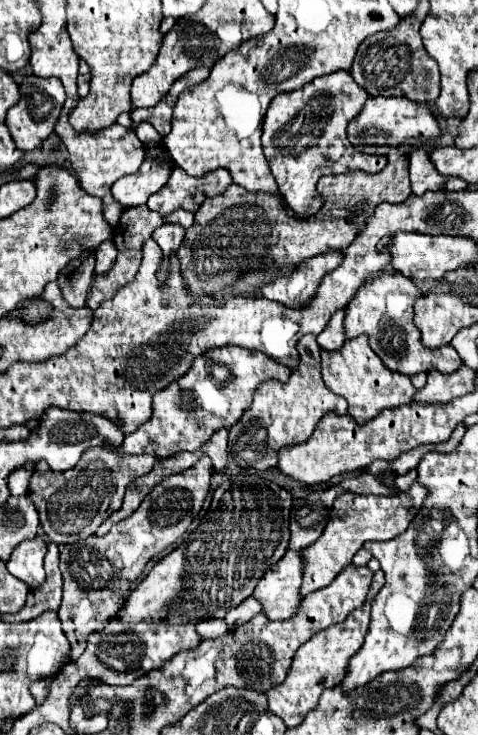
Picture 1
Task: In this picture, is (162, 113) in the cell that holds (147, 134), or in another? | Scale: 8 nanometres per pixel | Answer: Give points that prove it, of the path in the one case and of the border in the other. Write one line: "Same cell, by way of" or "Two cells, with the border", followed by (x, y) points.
Two cells, with the border (133, 127), (138, 125), (138, 123), (141, 123), (142, 121), (149, 121), (163, 138)

